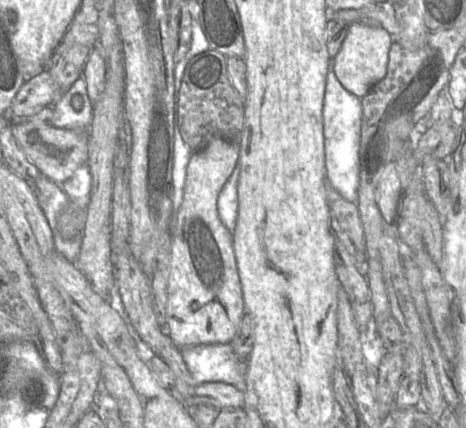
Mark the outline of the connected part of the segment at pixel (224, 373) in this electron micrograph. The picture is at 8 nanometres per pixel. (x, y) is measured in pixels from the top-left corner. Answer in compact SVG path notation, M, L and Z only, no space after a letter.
M230 343L190 346L181 354L196 384L223 382L244 389L247 361L235 354Z

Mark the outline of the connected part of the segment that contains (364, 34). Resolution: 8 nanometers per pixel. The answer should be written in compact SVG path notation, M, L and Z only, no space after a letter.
M353 23L349 26L343 45L334 58L335 73L349 92L362 99L387 73L389 52L394 37L382 27Z

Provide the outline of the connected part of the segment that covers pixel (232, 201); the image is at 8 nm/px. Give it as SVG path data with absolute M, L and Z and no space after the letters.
M240 156L232 174L224 184L217 198L218 215L227 230L233 235L238 216L238 180L240 177Z

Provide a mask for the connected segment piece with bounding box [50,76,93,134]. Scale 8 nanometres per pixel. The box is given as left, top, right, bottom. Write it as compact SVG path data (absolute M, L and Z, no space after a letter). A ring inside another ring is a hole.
M80 76L71 88L53 106L50 125L88 134L93 121L93 104L88 96L86 81ZM74 96L83 98L83 108L74 110L71 101Z

